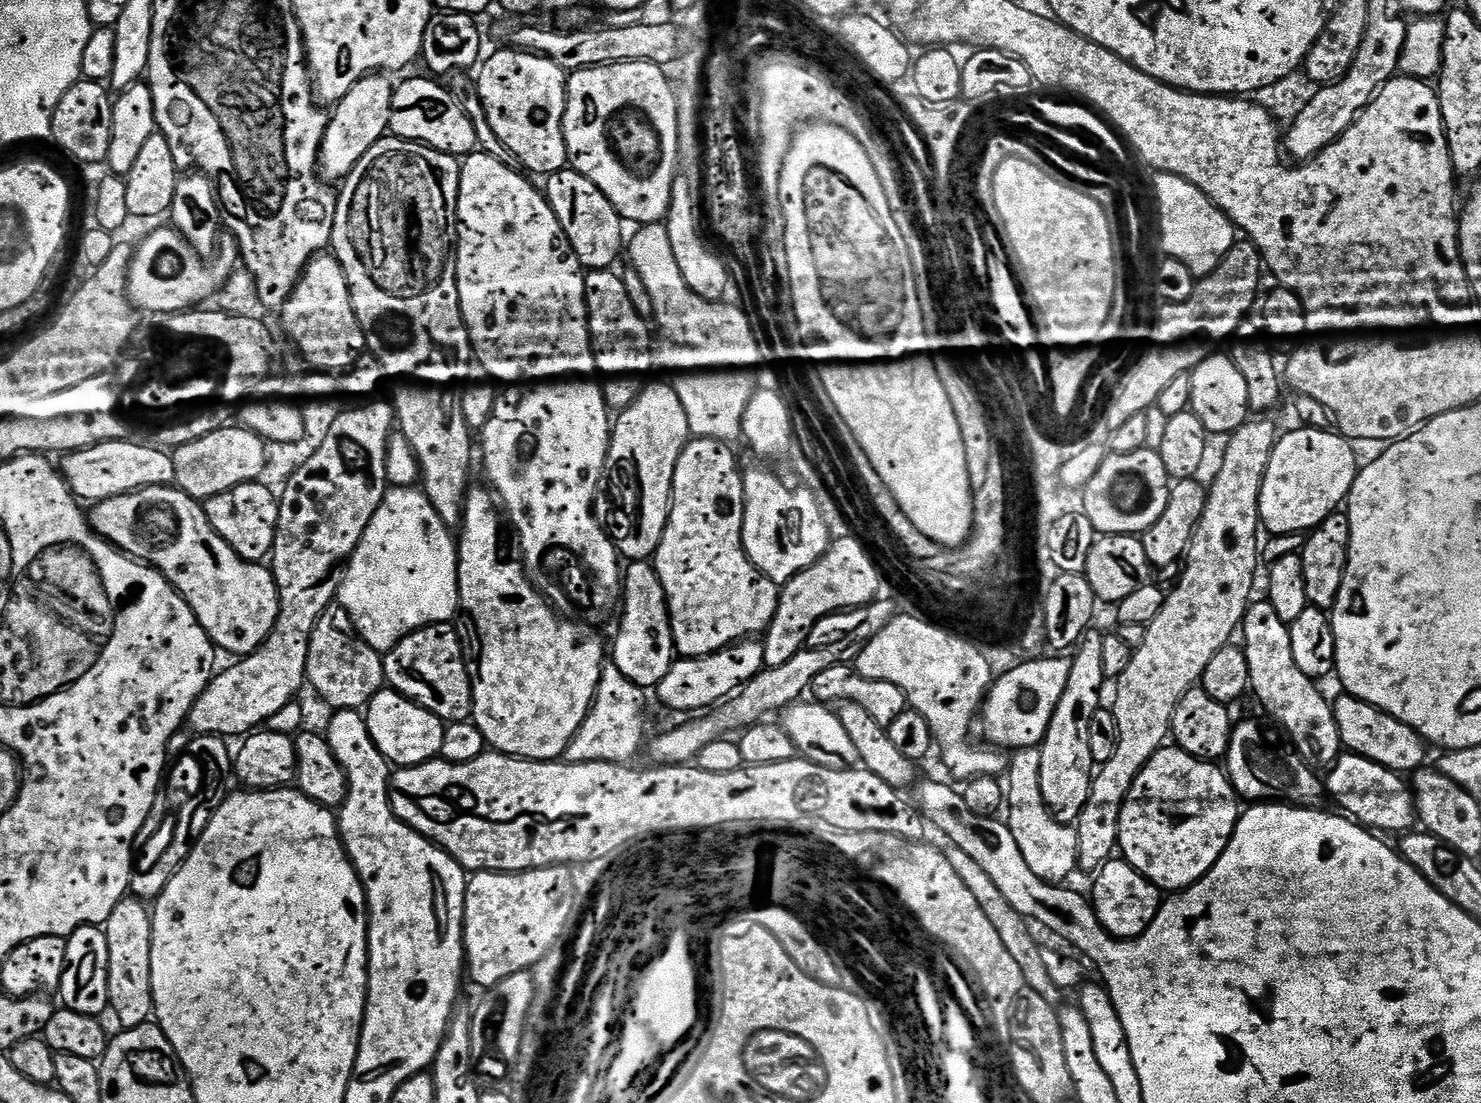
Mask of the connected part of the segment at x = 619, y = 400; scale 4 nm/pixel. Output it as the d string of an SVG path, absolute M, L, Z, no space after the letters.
M592 270L585 275L584 285L586 286L586 306L588 307L588 329L590 330L590 338L592 339L592 353L596 359L596 371L602 377L602 387L604 389L604 397L608 403L609 409L623 410L626 406L630 406L630 402L634 402L634 398L638 398L644 375L652 368L652 336L648 333L649 321L645 317L638 314L638 310L634 306L634 302L630 302L630 294L624 285L623 275L616 270Z

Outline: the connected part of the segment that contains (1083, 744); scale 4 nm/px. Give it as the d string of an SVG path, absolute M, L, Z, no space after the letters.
M1096 632L1086 633L1071 661L1070 679L1066 681L1066 690L1062 690L1062 698L1058 698L1054 718L1050 718L1044 743L1039 749L1042 754L1042 798L1058 822L1075 825L1088 804L1092 789L1094 765L1090 754L1090 718L1094 718L1101 707L1100 694L1106 679L1102 670L1104 636Z

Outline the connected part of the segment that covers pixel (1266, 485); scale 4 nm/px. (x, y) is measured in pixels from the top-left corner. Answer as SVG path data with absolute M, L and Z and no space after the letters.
M1296 426L1293 432L1286 433L1277 444L1275 441L1271 445L1260 491L1260 523L1265 533L1273 536L1295 532L1307 534L1347 501L1358 471L1353 441L1341 436L1339 431L1323 432L1322 428Z

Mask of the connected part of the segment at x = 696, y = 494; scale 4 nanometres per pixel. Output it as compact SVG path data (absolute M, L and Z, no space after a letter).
M692 438L678 458L672 483L672 507L668 525L654 557L657 576L665 588L676 652L681 657L709 656L741 640L759 637L768 631L778 610L780 588L750 562L744 549L744 472L723 440Z

